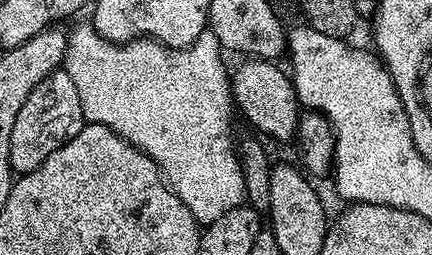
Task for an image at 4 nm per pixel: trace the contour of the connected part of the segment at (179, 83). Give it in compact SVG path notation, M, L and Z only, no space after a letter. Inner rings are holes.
M85 22L85 24L79 25L73 33L70 31L65 41L63 70L71 78L71 82L75 82L75 90L79 90L79 102L83 105L83 114L86 121L91 124L102 124L111 130L115 130L115 134L119 134L119 138L131 142L131 146L135 146L140 152L145 152L155 161L157 168L165 177L165 183L168 184L169 189L181 199L183 206L187 206L187 210L191 210L191 214L197 219L198 225L201 226L215 222L215 218L223 218L223 214L227 214L227 210L242 207L243 201L246 199L238 145L235 143L235 139L233 140L233 124L229 121L233 114L235 116L235 105L231 95L231 76L227 68L225 72L224 58L226 59L219 38L215 38L215 34L208 30L201 32L199 38L195 38L195 42L191 42L191 46L169 48L152 38L138 38L128 40L125 44L112 44L110 40L104 40L98 34L92 23Z

